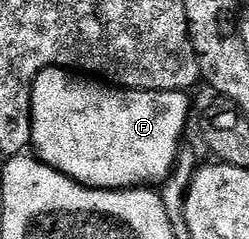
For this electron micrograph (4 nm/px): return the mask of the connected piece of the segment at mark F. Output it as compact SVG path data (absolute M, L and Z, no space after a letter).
M47 67L32 86L32 147L41 163L45 163L47 167L53 167L55 171L60 171L64 175L69 175L77 183L83 183L86 187L105 191L123 191L140 189L145 185L156 185L152 183L159 184L172 174L176 157L182 150L180 138L183 137L184 126L188 123L188 97L183 91L130 91L115 85L105 85L95 78L73 73L63 67Z

